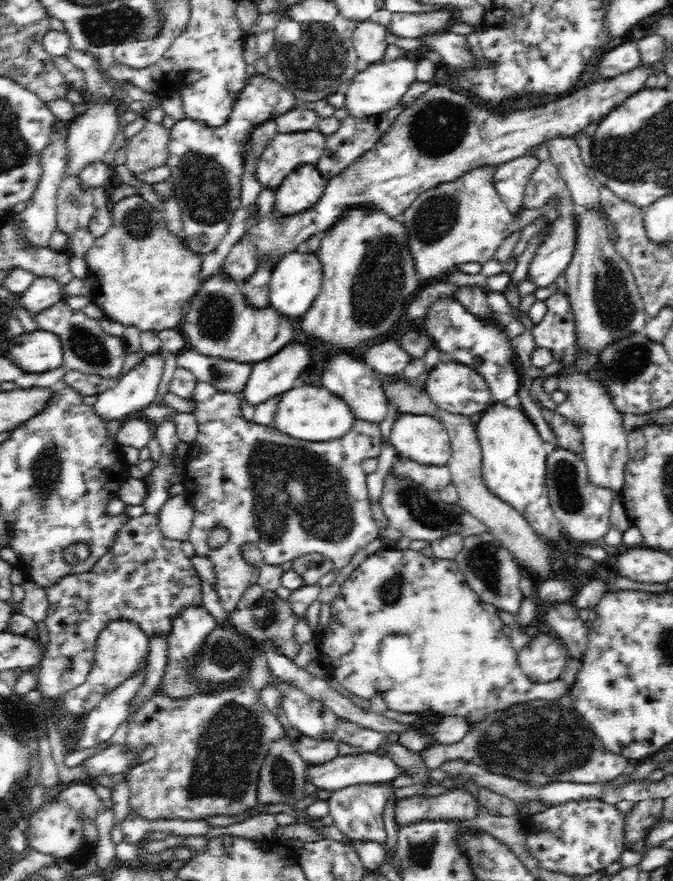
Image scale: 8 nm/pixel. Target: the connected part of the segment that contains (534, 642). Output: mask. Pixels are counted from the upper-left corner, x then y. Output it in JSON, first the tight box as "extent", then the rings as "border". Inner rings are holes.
{"extent":[517,636,569,682],"border":[[[536,636],[517,652],[518,664],[532,682],[556,680],[569,658],[569,652],[556,636]]]}

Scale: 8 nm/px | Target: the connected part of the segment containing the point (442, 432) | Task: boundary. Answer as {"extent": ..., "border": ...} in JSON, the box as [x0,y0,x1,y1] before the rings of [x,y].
{"extent":[389,414,451,466],"border":[[[400,414],[393,422],[389,438],[400,458],[424,466],[448,466],[451,457],[449,434],[434,417]]]}

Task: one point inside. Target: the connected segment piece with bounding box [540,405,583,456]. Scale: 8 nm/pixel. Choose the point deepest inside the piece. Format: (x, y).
(569, 438)

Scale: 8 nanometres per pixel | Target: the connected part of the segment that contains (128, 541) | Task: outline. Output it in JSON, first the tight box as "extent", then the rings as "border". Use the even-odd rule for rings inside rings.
{"extent":[35,513,203,701],"border":[[[144,513],[138,518],[130,517],[116,534],[115,542],[89,572],[65,575],[46,588],[48,608],[44,621],[48,636],[41,667],[35,672],[36,691],[40,693],[40,698],[55,701],[86,682],[93,669],[96,640],[112,618],[133,620],[149,638],[159,633],[168,636],[172,620],[184,606],[203,604],[200,577],[192,565],[192,559],[184,555],[180,541],[165,538],[157,525],[157,514]]]}

